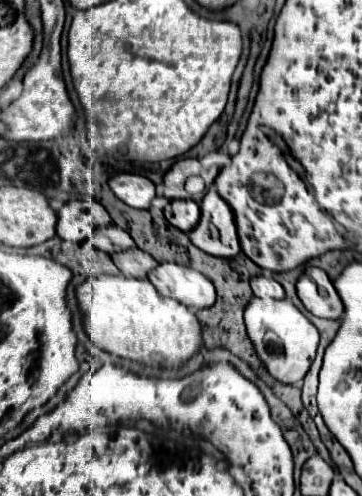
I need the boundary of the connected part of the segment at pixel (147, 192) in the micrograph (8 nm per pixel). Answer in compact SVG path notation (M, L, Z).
M136 173L114 175L108 181L108 185L114 191L114 195L120 197L120 201L124 201L126 205L136 207L136 209L148 209L152 199L156 197L154 183L142 175L136 175Z

